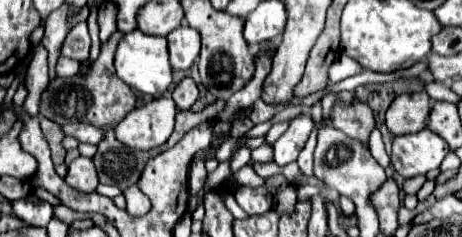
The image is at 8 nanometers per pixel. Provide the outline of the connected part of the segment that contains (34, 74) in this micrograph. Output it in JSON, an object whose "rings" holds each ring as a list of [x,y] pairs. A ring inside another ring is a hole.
{"rings":[[[40,42],[33,45],[33,49],[35,49],[34,56],[28,66],[28,74],[26,74],[28,98],[24,106],[30,114],[38,114],[40,94],[46,88],[46,82],[50,82],[50,76],[48,76],[48,52],[44,50],[44,46],[40,46]]]}

